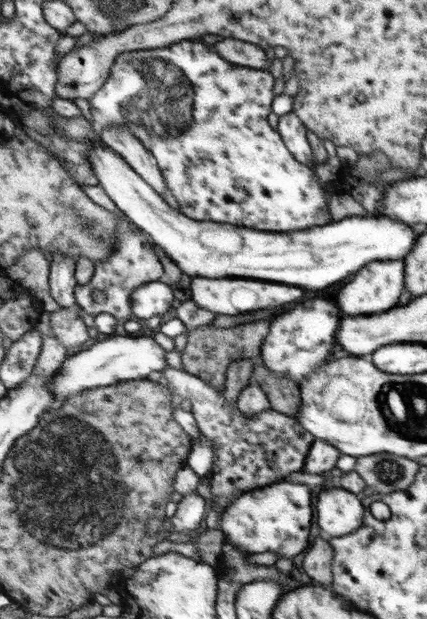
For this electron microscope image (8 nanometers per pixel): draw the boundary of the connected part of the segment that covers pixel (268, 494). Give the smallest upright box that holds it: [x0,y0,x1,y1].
[218,481,312,557]

